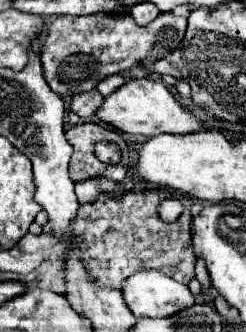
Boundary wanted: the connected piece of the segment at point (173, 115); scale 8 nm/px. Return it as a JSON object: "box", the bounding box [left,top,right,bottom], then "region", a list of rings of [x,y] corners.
{"box":[96,79,206,137],"region":[[[138,79],[138,81],[126,81],[120,89],[110,93],[100,109],[96,111],[96,117],[102,123],[108,123],[124,133],[132,135],[146,135],[154,137],[160,133],[196,133],[206,127],[204,121],[198,121],[188,109],[184,109],[172,93],[166,89],[162,81],[152,81],[152,79]]]}

